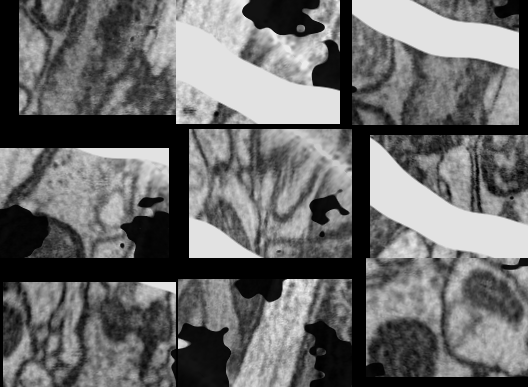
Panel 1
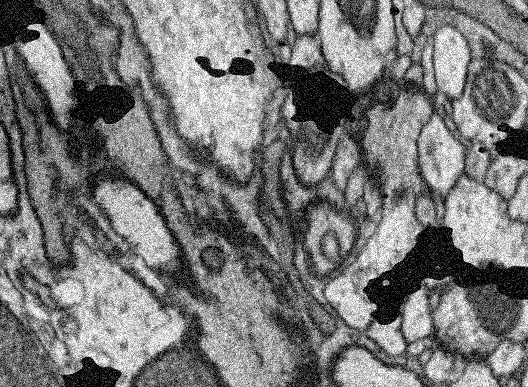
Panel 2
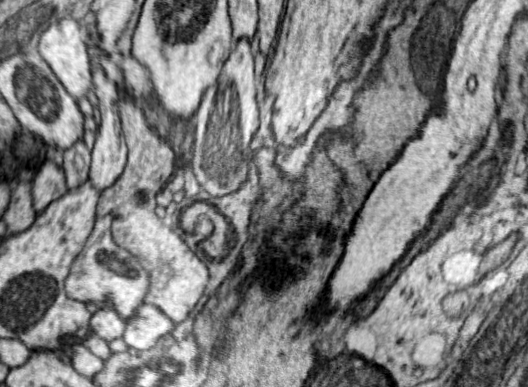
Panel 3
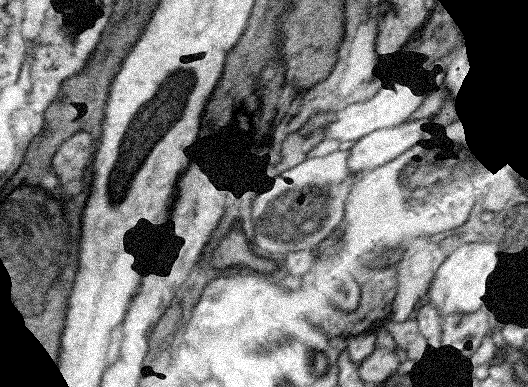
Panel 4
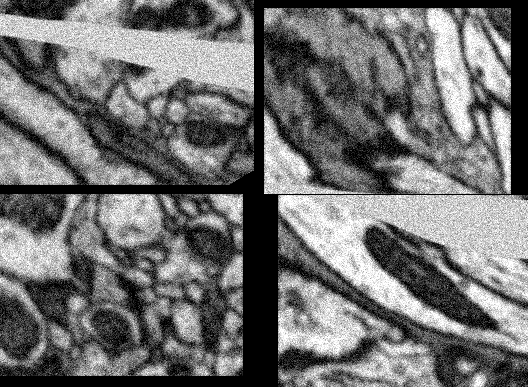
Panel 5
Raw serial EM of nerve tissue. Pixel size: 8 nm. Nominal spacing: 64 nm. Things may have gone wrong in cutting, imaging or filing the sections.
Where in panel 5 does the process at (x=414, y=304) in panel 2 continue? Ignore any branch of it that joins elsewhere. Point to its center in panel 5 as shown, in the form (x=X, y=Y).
(x=177, y=113)

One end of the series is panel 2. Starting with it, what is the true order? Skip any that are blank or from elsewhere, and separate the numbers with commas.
2, 3, 1, 4, 5

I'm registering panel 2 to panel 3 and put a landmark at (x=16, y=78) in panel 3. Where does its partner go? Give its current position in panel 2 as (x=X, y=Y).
(x=507, y=88)

